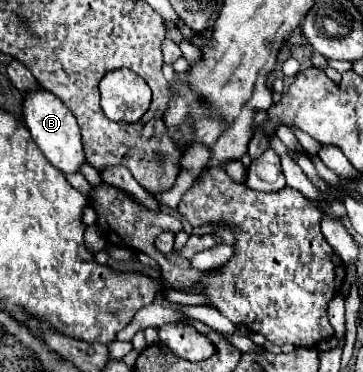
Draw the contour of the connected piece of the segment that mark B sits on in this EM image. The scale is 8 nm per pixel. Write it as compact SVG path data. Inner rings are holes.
M44 88L30 90L22 100L22 112L24 112L24 122L26 122L34 142L38 144L42 154L48 158L48 162L52 166L56 166L58 170L62 170L64 174L78 172L80 164L84 162L84 148L80 142L80 128L76 124L76 118L64 106L64 102L56 94L48 92Z

